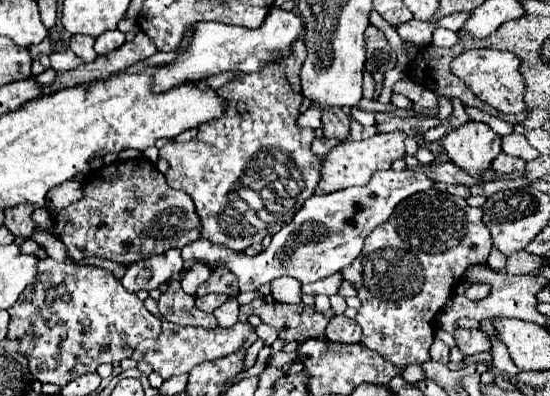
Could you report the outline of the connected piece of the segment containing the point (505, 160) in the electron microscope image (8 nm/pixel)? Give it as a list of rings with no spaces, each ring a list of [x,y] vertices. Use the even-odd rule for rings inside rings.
[[[501,152],[501,154],[493,160],[491,168],[493,168],[497,174],[513,174],[513,172],[521,172],[521,170],[525,168],[525,160],[513,158],[513,156]]]

